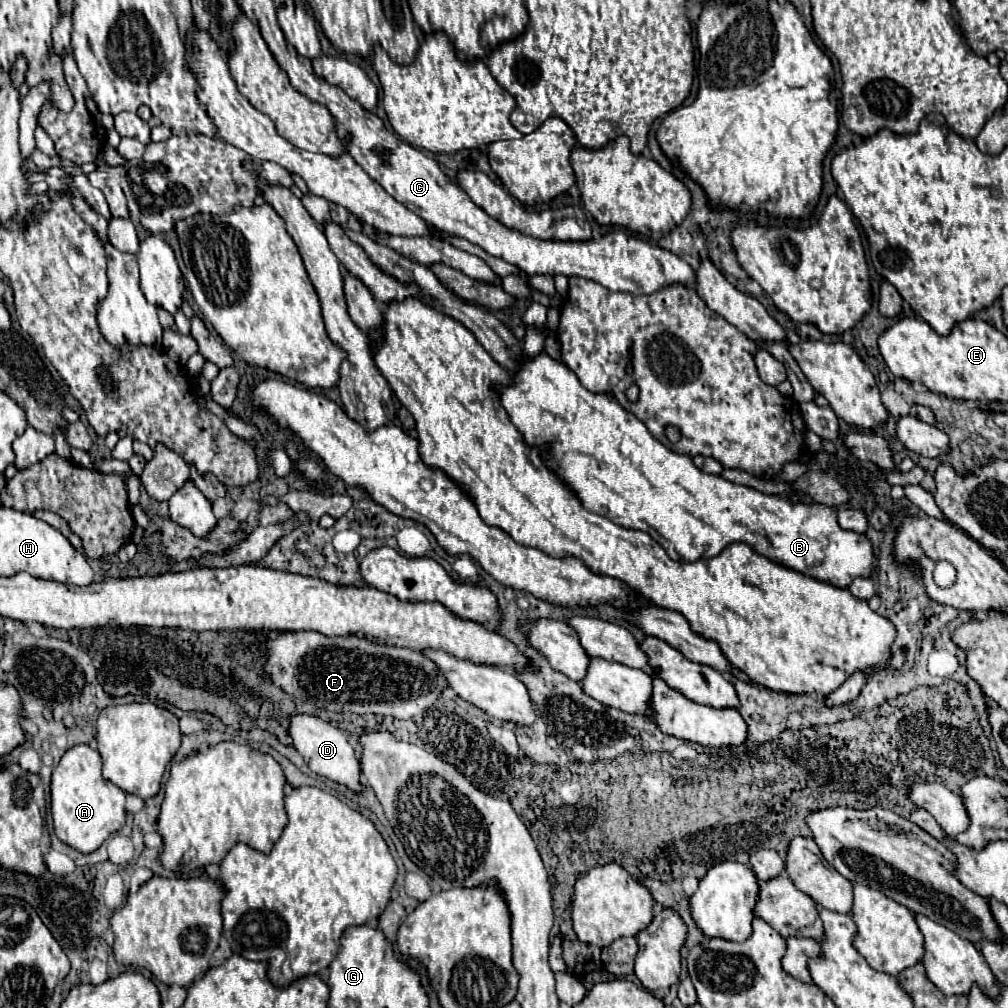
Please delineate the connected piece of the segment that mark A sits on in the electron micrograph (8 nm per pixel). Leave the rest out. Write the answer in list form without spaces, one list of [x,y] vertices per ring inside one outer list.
[[[88,744],[72,746],[52,772],[50,784],[50,810],[56,836],[70,848],[90,854],[102,846],[102,842],[124,826],[126,794],[112,782],[102,778],[102,760]]]

